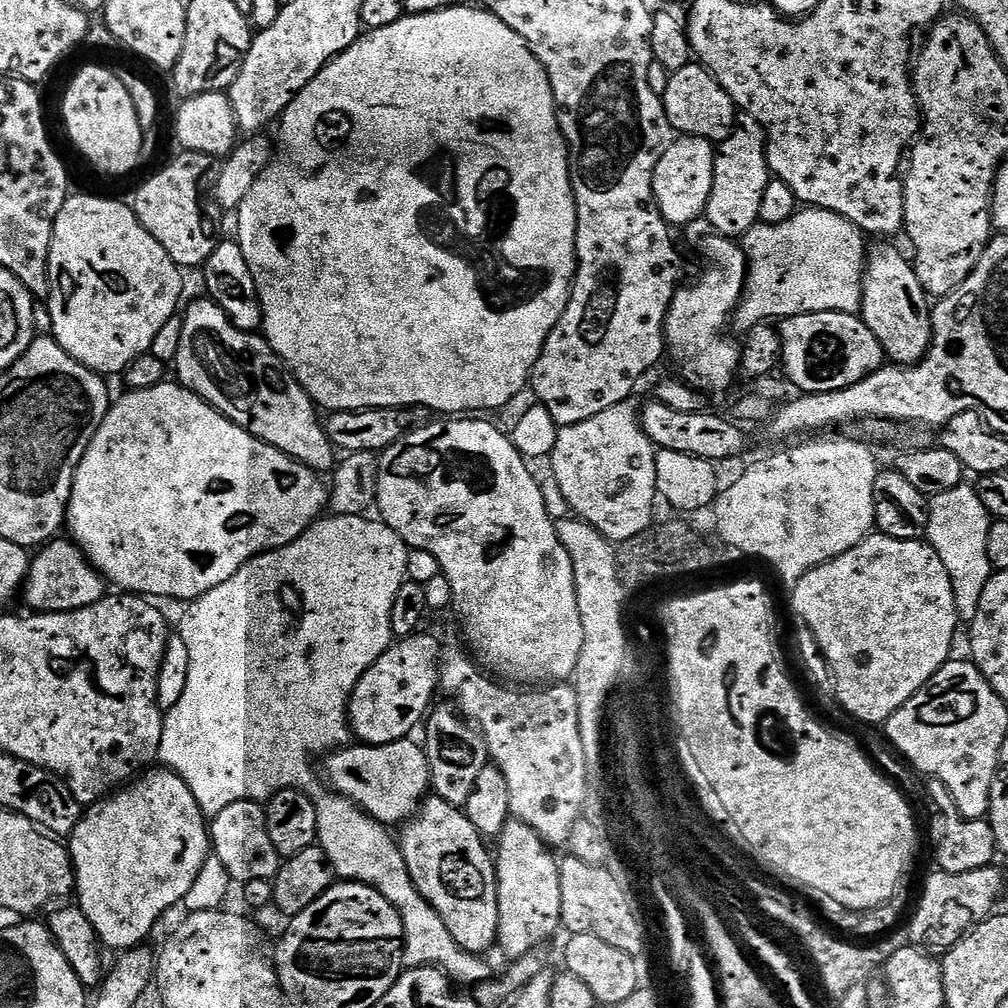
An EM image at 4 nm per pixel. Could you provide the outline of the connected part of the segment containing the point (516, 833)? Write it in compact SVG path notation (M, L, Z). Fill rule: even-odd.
M509 819L507 826L500 831L498 843L500 845L494 848L498 894L496 943L499 951L504 951L508 958L517 958L546 945L544 943L556 931L561 931L560 865L557 857L552 857L553 849L521 820Z

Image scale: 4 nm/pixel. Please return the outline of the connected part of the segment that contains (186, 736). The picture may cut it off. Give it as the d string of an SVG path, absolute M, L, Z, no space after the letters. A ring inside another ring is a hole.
M325 515L308 527L294 542L276 548L273 552L263 552L261 556L256 556L250 562L242 565L238 574L234 574L234 578L226 578L226 582L222 582L222 586L214 586L214 590L202 594L185 607L188 609L180 616L178 635L186 642L186 650L190 650L190 675L186 682L186 691L182 693L182 698L178 698L178 706L174 706L169 712L164 713L158 760L168 771L176 772L178 778L182 778L182 782L186 782L186 786L190 786L190 794L194 794L194 802L198 802L198 806L208 818L222 814L222 810L226 810L226 806L230 806L234 802L243 800L267 802L272 799L274 794L287 788L311 790L310 795L312 801L316 803L316 813L318 814L318 830L316 831L318 847L328 856L328 860L332 863L333 873L341 881L365 884L378 890L378 894L382 894L382 898L386 898L386 902L390 902L394 906L394 910L398 910L404 927L404 968L441 968L457 985L468 984L472 980L473 953L462 950L462 946L458 946L458 942L454 942L450 930L446 930L446 922L442 922L442 918L434 910L434 906L430 906L430 902L426 902L426 898L422 898L422 894L414 886L404 856L400 852L397 837L391 836L388 833L391 831L385 825L363 812L357 804L347 800L346 797L339 796L337 792L324 786L312 789L316 784L316 776L318 780L317 769L316 772L312 769L312 759L315 756L320 758L327 753L335 752L337 748L345 747L349 743L348 703L352 697L352 691L358 686L362 674L366 674L366 670L370 670L370 666L374 666L374 662L378 662L378 658L382 658L385 650L391 648L394 643L390 626L390 610L394 610L394 598L398 595L398 590L405 580L408 579L408 554L410 551L408 545L397 532L390 530L387 524L376 518L368 519L372 518L367 515Z

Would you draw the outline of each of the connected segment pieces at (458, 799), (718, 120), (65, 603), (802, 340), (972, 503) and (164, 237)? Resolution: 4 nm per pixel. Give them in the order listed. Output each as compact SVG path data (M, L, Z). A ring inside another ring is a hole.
M451 703L439 704L429 711L426 727L423 729L422 747L432 775L430 788L438 798L462 806L470 798L470 794L474 794L474 786L478 786L478 774L482 774L482 770L490 762L488 741L480 729L469 723Z
M699 62L687 64L682 70L671 73L662 99L670 126L681 136L697 136L719 142L730 138L736 129L738 109L735 102L713 78L712 73Z
M53 538L31 557L28 578L24 581L22 600L36 614L45 612L73 612L94 606L106 595L106 581L91 564L80 547L71 539Z
M807 312L781 319L782 372L800 394L846 390L885 367L882 342L855 312Z
M968 482L954 486L954 490L946 490L928 501L926 543L936 551L938 558L942 558L942 566L946 566L946 574L950 574L956 614L964 622L974 618L978 602L982 599L982 590L986 590L986 582L990 582L994 571L986 554L986 538L992 522L986 506L982 506L982 498L978 498L975 487Z
M187 150L179 153L161 172L156 172L130 199L138 222L170 254L181 270L199 269L220 245L222 209L211 195L204 193L203 180L213 175L213 157ZM213 164L213 168L212 168Z

